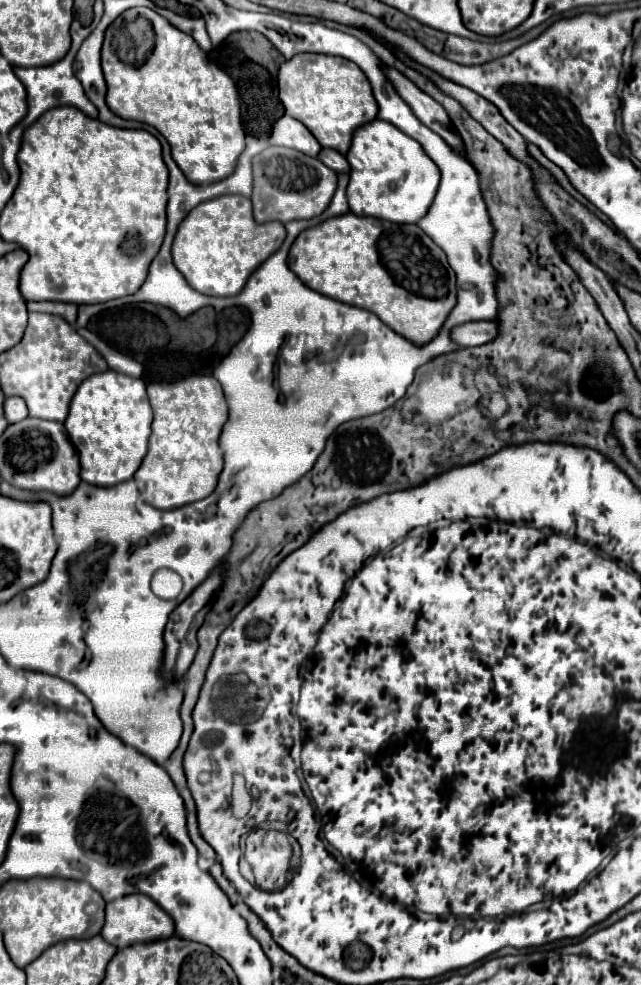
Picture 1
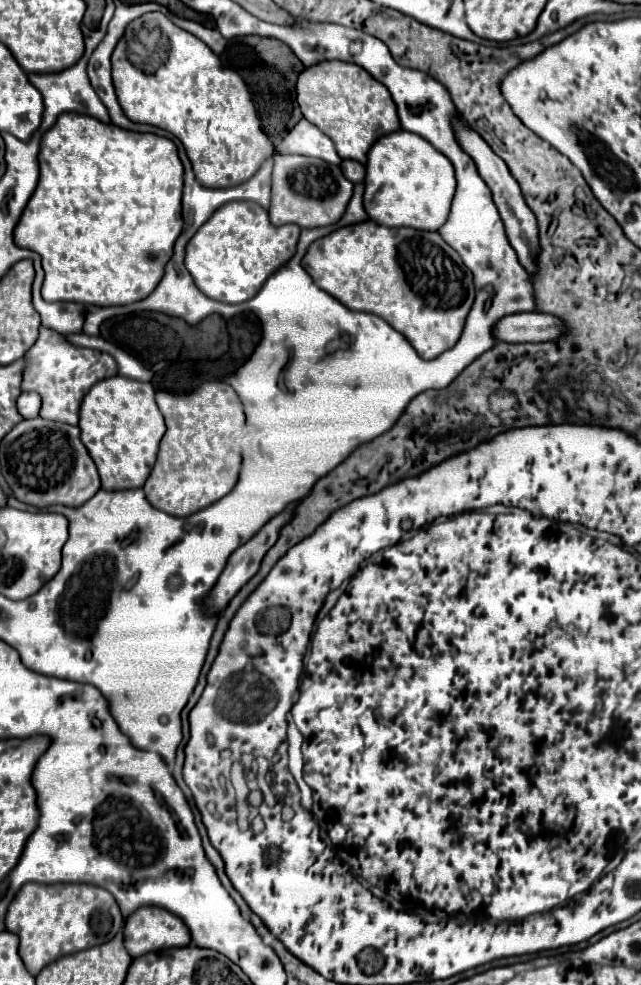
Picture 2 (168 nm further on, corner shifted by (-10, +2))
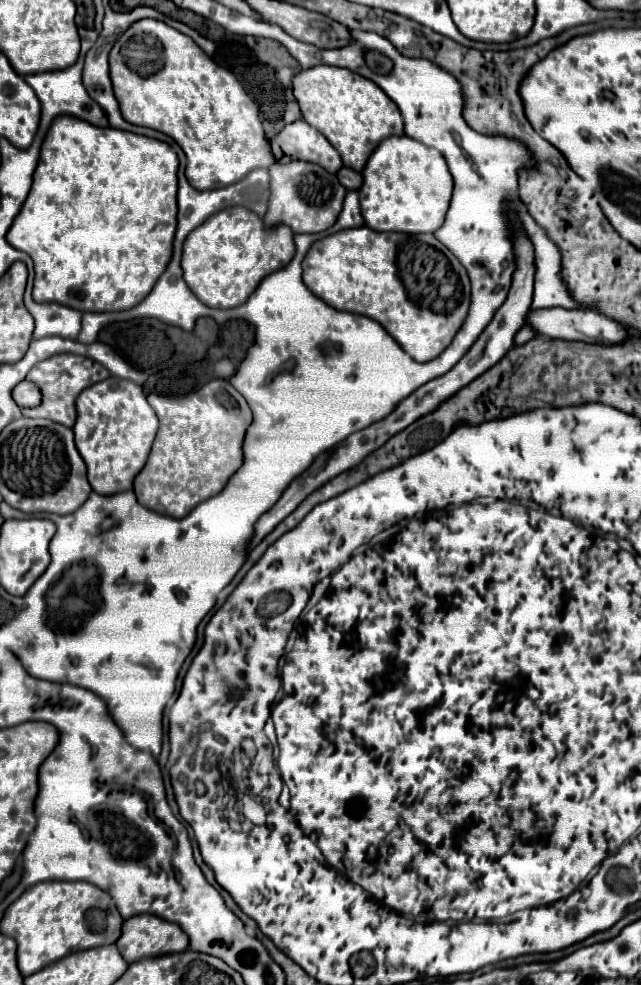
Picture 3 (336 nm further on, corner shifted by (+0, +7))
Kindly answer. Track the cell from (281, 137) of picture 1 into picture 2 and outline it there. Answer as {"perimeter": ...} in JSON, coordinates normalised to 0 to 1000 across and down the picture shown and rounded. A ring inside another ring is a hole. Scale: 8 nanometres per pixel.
{"perimeter":[[[468,121],[449,133],[449,137],[431,149],[431,153],[496,159],[496,161],[509,161],[509,165],[527,165],[527,168],[534,163],[521,151],[521,145],[493,127],[487,127],[477,121]]]}

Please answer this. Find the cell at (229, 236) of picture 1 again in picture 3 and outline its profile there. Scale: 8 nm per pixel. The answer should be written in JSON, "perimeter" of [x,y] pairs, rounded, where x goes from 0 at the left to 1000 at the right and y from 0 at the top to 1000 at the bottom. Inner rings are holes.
{"perimeter":[[[368,209],[324,221],[287,246],[284,274],[293,292],[328,313],[378,311],[402,288],[424,276],[449,270],[462,256],[459,236],[449,229],[415,231],[396,215]]]}

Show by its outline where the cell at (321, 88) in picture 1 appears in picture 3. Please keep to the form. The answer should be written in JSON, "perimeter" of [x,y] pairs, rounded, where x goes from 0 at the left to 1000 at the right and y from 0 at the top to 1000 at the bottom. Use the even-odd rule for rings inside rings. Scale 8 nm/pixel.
{"perimeter":[[[490,67],[459,79],[459,95],[474,122],[502,134],[534,158],[537,169],[565,175],[587,148],[608,138],[630,138],[621,108],[574,79],[521,67]]]}

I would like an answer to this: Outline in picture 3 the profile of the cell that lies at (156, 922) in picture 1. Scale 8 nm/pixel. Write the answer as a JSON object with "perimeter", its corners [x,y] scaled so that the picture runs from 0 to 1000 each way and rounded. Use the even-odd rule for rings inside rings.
{"perimeter":[[[215,928],[193,936],[193,948],[181,960],[190,973],[209,979],[240,971],[287,966],[293,962],[293,950],[271,936],[240,928]]]}

